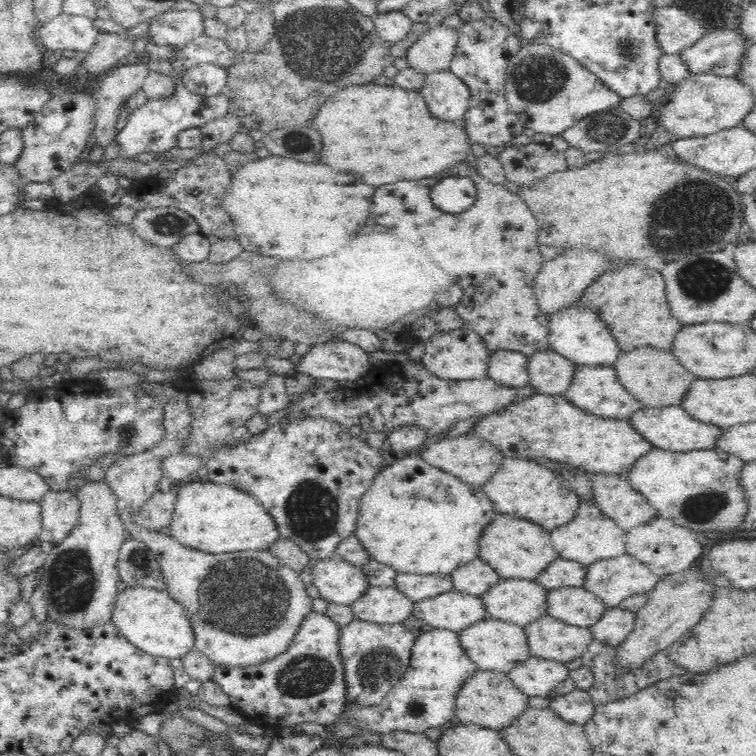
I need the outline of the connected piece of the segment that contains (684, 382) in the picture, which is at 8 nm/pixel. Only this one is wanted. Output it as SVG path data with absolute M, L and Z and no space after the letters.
M636 348L630 352L624 352L620 360L614 364L618 370L618 376L622 384L632 392L645 407L667 407L682 404L688 388L696 382L696 374L688 372L676 356L670 350L660 350L660 348Z

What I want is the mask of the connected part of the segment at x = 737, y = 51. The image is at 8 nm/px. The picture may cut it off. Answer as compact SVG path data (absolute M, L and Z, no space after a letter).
M732 26L730 30L716 30L704 39L698 41L694 46L686 48L680 52L688 64L693 74L712 74L718 76L736 77L743 70L744 54L748 52L748 48L754 42L749 40L743 32L736 26Z

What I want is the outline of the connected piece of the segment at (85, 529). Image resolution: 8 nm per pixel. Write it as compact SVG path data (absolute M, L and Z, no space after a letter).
M106 480L84 485L77 496L81 501L78 525L48 556L41 568L40 590L44 594L48 617L52 623L74 631L86 631L113 623L116 598L120 593L121 576L118 570L121 549L126 541L124 524L118 517L118 501Z

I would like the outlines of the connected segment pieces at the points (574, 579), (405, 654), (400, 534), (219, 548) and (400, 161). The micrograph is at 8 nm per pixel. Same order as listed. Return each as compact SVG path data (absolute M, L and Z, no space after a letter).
M558 558L552 564L552 568L544 570L544 574L540 574L535 580L547 589L583 587L586 582L586 572L588 572L586 566L582 566L580 562Z
M355 619L340 627L340 653L346 665L348 705L377 705L406 674L412 648L418 633L411 632L403 623L374 624Z
M419 453L394 456L375 476L371 488L360 500L359 523L354 534L360 537L371 559L408 574L452 574L456 568L478 558L480 538L496 520L496 508L480 485L467 484L456 475L431 465Z
M204 477L185 481L177 494L174 517L166 532L183 546L222 555L240 550L267 551L281 538L274 518L252 494L209 482Z
M366 84L364 88L360 86L336 92L332 100L328 100L322 106L318 118L314 120L314 128L320 130L324 138L322 162L332 164L332 168L340 172L354 174L372 186L390 184L392 180L418 180L424 176L436 176L442 170L454 168L456 164L471 162L473 143L464 123L434 118L426 106L424 95L418 92L408 92L408 89L395 84L391 86Z

